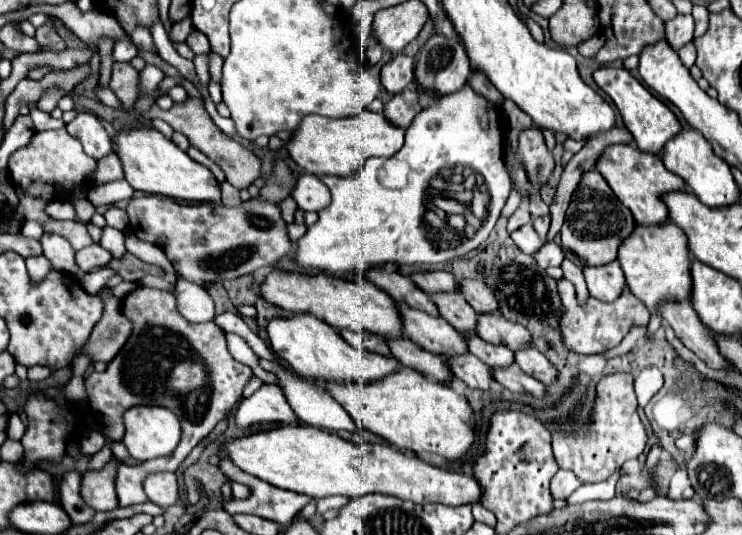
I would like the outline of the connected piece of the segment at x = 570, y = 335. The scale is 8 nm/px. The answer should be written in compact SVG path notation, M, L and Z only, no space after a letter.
M562 278L558 281L557 290L565 305L565 313L561 317L563 343L565 343L565 347L569 347L575 353L603 353L607 349L613 349L621 343L621 339L625 337L625 333L629 331L631 325L649 323L649 311L635 295L629 295L629 291L625 291L625 295L621 295L617 299L617 303L601 303L591 297L587 301L587 305L581 307L575 301L575 287L567 279Z

